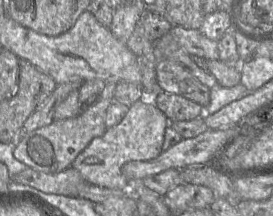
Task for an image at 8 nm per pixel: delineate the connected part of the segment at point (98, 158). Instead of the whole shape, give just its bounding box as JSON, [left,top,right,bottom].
[72,99,169,190]

